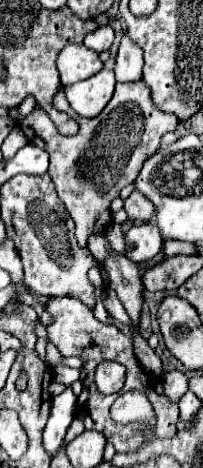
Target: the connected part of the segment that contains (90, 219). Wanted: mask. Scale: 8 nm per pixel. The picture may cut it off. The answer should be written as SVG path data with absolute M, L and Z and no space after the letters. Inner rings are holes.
M139 79L137 83L117 83L109 105L93 119L79 117L67 103L63 89L57 91L53 105L79 123L77 135L71 137L61 135L55 129L53 121L41 111L29 113L29 117L19 121L19 127L25 129L27 123L29 131L45 141L45 151L49 151L51 157L49 175L55 183L57 195L67 207L67 213L77 225L75 237L79 245L85 247L87 237L93 231L105 233L107 227L103 225L109 225L111 221L109 203L119 195L119 191L125 185L137 179L141 171L141 163L145 163L149 155L157 153L161 145L161 137L165 133L175 131L179 119L173 113L165 113L153 107L153 99L149 95L149 85L145 83L145 79Z

